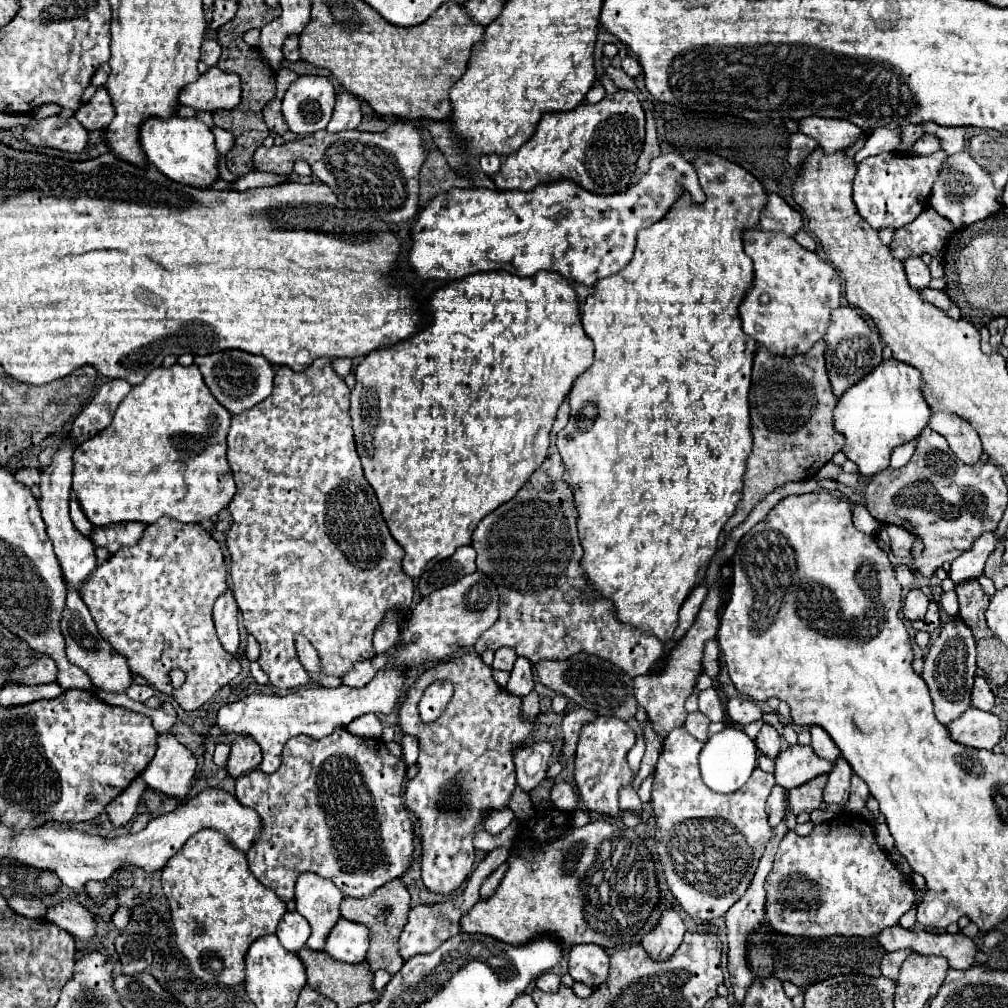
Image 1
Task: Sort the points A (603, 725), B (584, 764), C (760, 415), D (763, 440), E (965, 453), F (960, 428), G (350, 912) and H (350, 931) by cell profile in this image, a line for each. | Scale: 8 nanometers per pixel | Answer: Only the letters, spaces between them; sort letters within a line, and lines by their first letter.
A B
C D
E F
G
H

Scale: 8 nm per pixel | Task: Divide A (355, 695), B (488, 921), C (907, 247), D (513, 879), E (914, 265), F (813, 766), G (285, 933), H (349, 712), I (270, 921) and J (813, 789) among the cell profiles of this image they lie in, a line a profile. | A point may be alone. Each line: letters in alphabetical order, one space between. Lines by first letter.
A H
B D
C
E
F
G
I
J

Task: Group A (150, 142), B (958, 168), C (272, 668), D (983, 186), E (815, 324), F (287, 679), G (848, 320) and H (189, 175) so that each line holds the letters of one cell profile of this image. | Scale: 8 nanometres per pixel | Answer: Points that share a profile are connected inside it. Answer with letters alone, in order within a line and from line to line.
A H
B D
C F
E
G

